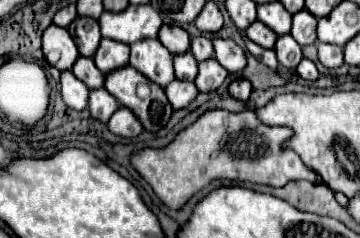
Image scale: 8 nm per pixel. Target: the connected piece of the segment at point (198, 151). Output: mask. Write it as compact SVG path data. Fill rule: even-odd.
M224 109L208 111L204 113L194 125L190 125L186 131L182 131L168 147L164 149L144 149L140 153L132 155L132 165L136 171L150 183L154 193L160 197L164 205L170 209L182 209L188 199L210 185L214 179L230 179L230 181L250 181L258 185L270 185L270 187L284 187L290 181L310 181L310 183L322 183L320 175L316 171L308 169L298 155L292 149L284 149L282 143L290 139L294 133L288 127L270 127L264 125L254 111L242 111L242 113L230 113Z

